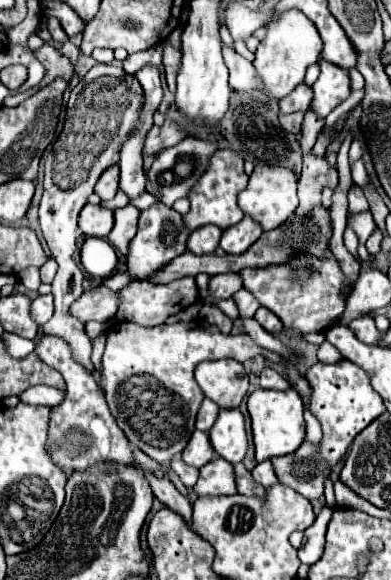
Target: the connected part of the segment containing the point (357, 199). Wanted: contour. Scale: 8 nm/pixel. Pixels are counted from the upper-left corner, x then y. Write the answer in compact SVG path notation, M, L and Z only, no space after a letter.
M352 184L352 188L350 188L350 192L348 192L348 210L350 212L362 212L362 210L368 210L370 206L368 206L368 200L366 200L366 196L364 196L364 192L362 192L362 188L360 186L356 186L356 184Z

